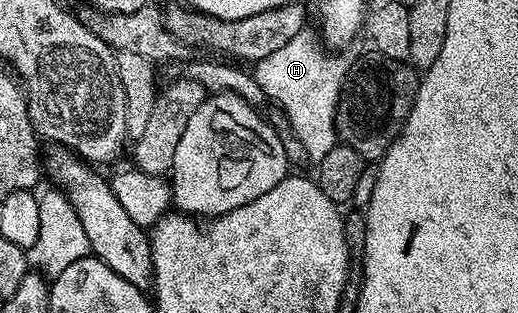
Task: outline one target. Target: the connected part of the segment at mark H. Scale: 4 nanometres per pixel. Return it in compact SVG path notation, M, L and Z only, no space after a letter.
M298 33L285 43L285 47L273 51L273 55L265 55L265 59L254 62L253 75L264 98L268 102L275 101L271 103L283 109L292 123L293 134L301 139L309 161L318 163L337 144L335 112L343 90L345 65L335 57L326 57L320 42L316 38L315 42L309 33Z

